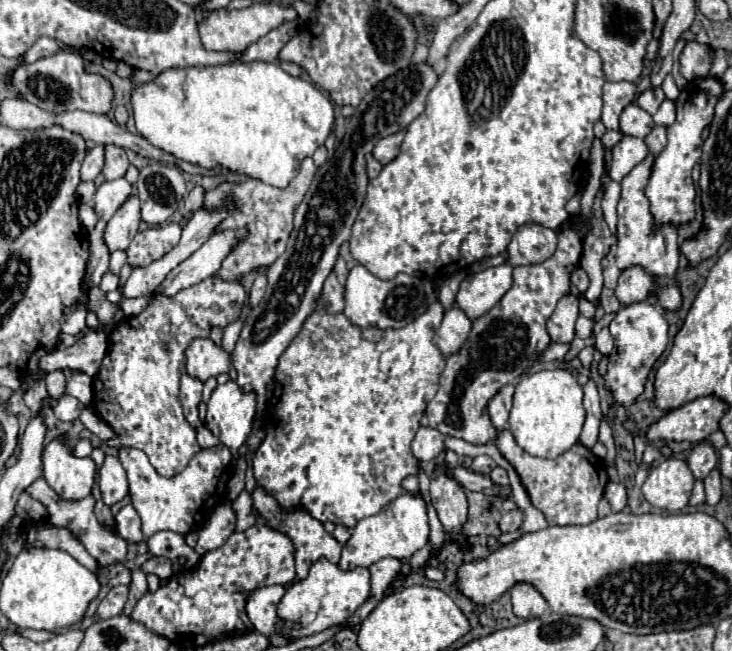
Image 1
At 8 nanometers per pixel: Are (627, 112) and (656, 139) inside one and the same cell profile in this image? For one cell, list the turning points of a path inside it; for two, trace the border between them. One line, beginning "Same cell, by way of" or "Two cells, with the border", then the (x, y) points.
Two cells, with the border (644, 139), (646, 138), (646, 135), (648, 135), (648, 133), (652, 131), (655, 125)

